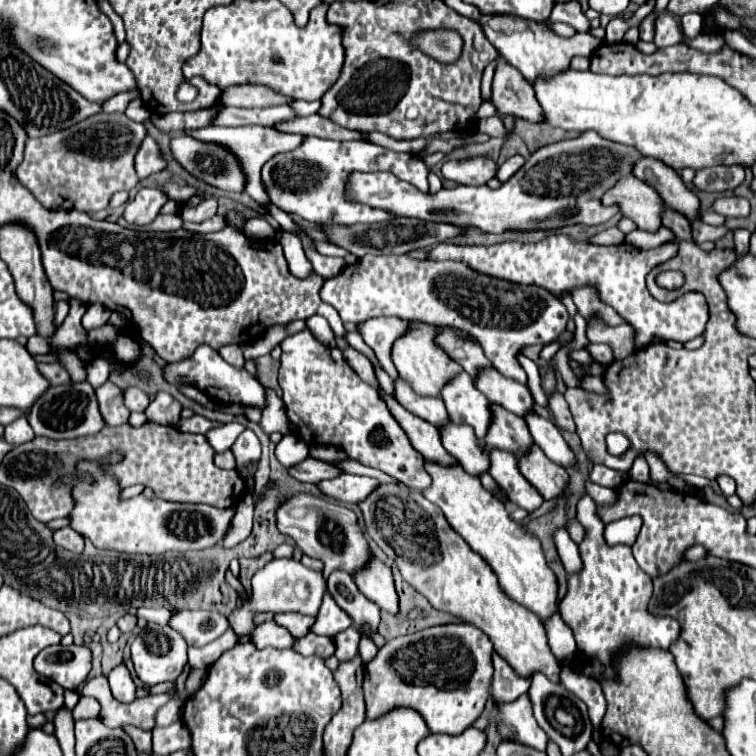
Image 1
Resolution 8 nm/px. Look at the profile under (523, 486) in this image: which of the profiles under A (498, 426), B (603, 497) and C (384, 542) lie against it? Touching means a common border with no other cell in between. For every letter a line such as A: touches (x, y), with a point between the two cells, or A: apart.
A: touches (504, 450)
B: apart
C: apart

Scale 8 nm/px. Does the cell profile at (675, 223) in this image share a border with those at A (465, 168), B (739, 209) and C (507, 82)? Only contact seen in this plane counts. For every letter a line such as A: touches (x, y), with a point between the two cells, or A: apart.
A: apart
B: apart
C: apart

